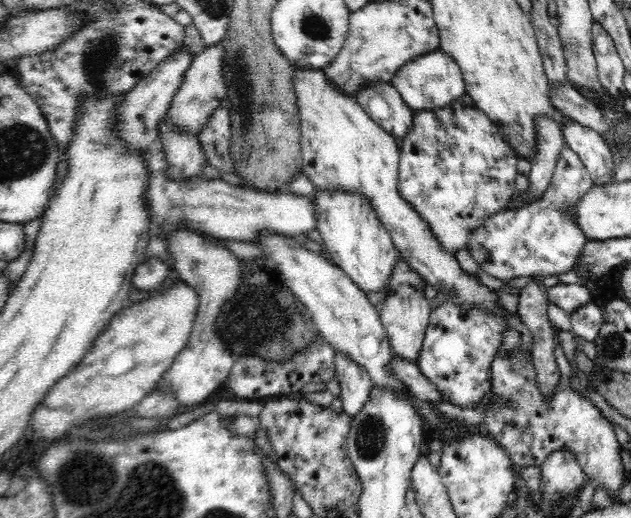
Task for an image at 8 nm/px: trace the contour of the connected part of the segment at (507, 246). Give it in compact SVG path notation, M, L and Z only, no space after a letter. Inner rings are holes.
M565 145L561 149L559 159L557 159L557 167L551 185L547 188L547 192L542 199L521 209L508 209L501 214L494 215L492 219L487 221L484 227L472 232L469 253L473 256L481 270L499 280L515 277L546 278L548 275L561 275L571 271L581 258L584 251L583 247L588 241L588 238L576 221L576 217L572 214L572 210L578 207L581 199L584 199L584 196L589 193L593 185L595 185L595 182L593 182L593 178L585 169L578 155Z

